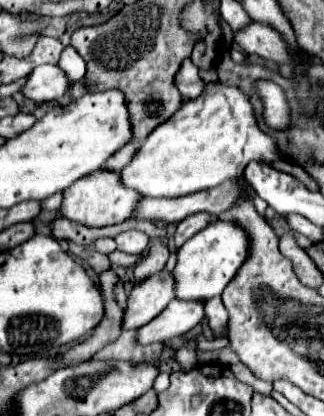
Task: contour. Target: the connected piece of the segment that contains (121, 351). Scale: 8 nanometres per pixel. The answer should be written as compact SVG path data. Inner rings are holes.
M124 330L122 336L108 344L104 350L100 350L94 358L118 358L118 360L134 360L134 362L152 362L156 364L162 358L164 345L159 343L140 346L136 342L136 330ZM156 352L158 358L150 358L150 354Z

